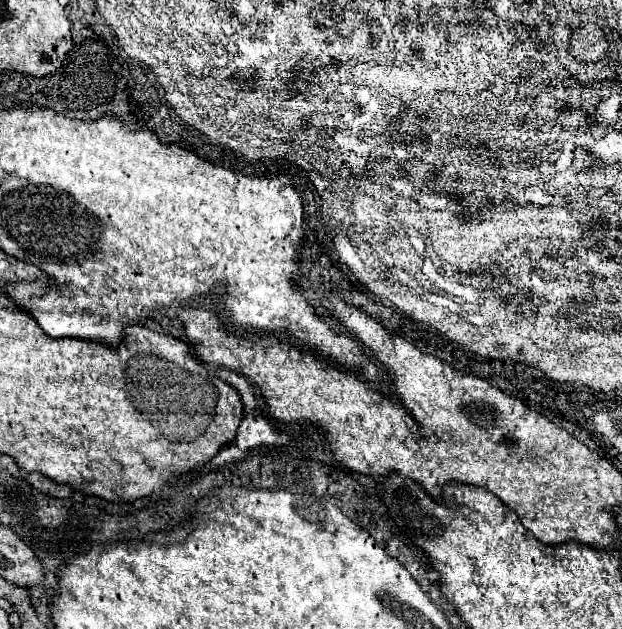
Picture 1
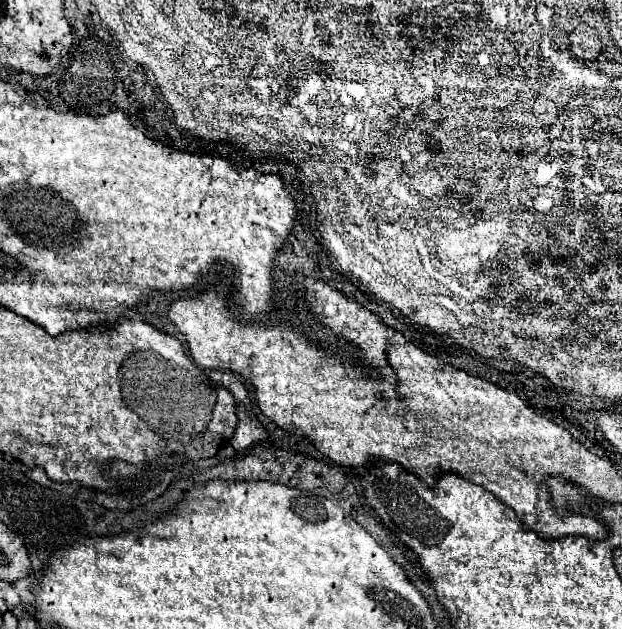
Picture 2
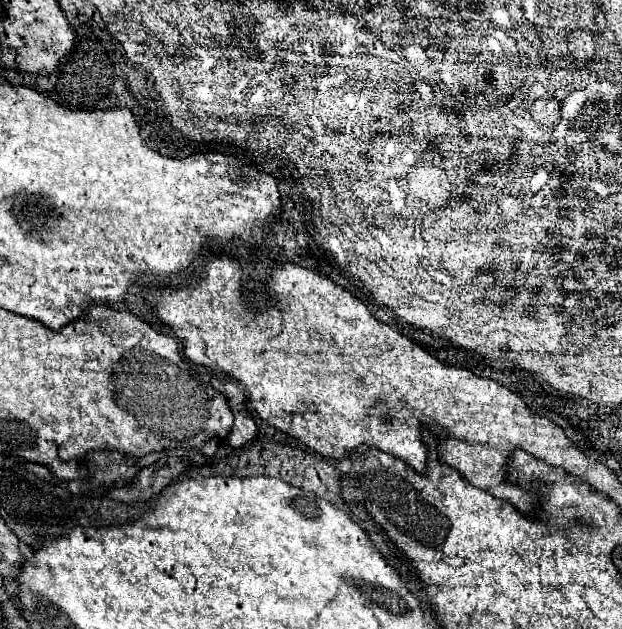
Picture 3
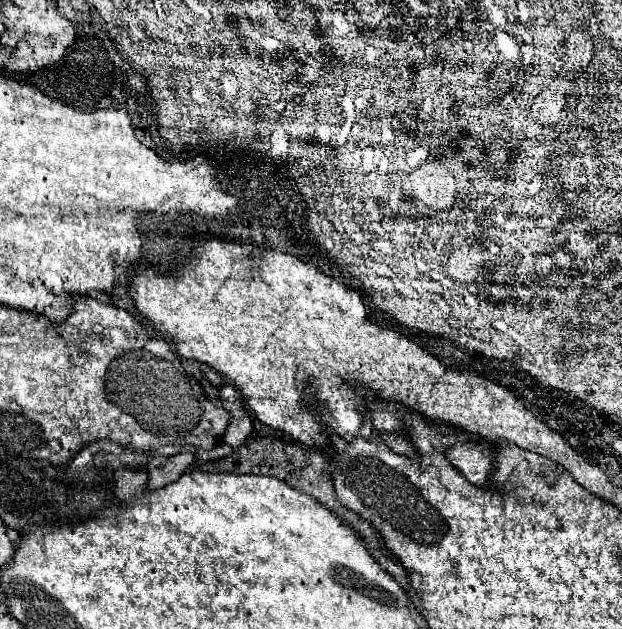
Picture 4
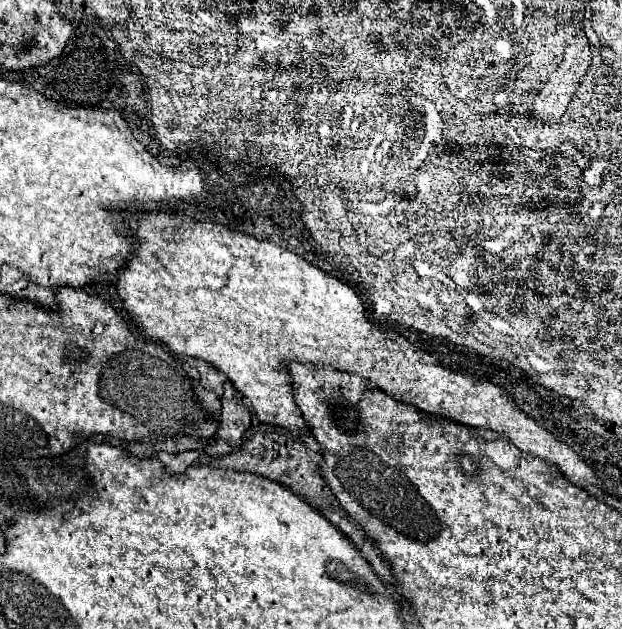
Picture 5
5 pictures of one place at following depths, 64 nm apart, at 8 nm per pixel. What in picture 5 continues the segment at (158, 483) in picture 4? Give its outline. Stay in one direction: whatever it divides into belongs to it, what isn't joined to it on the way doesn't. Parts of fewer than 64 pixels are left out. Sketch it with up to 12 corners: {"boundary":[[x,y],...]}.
{"boundary":[[200,450],[166,454],[156,458],[168,458],[166,468],[182,473],[194,462]]}

